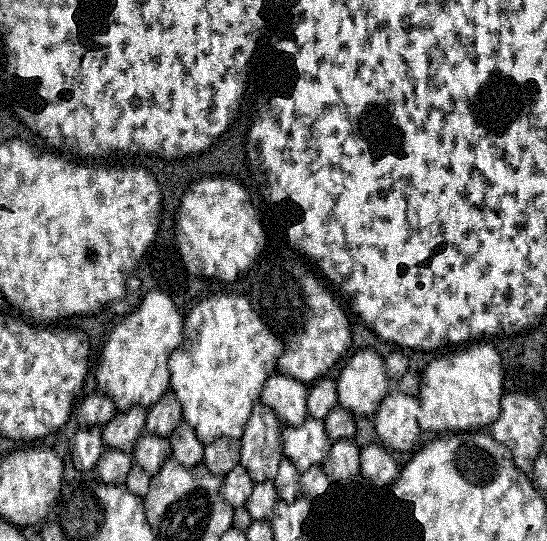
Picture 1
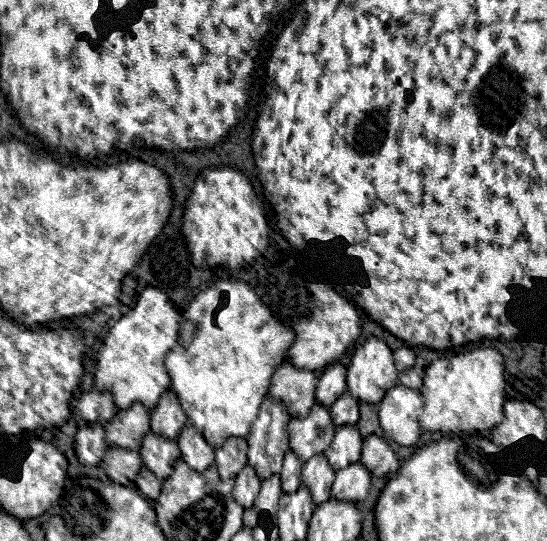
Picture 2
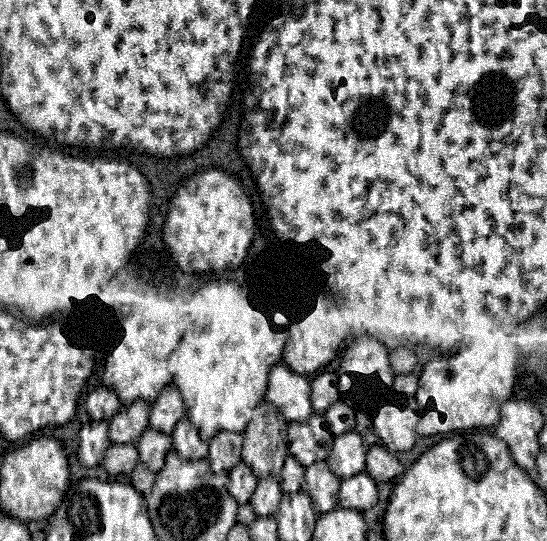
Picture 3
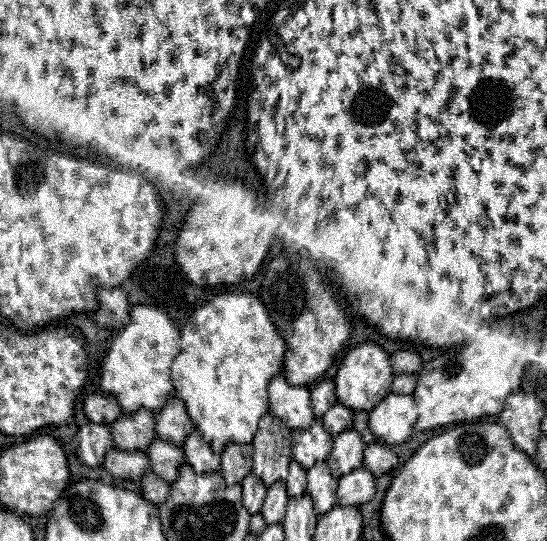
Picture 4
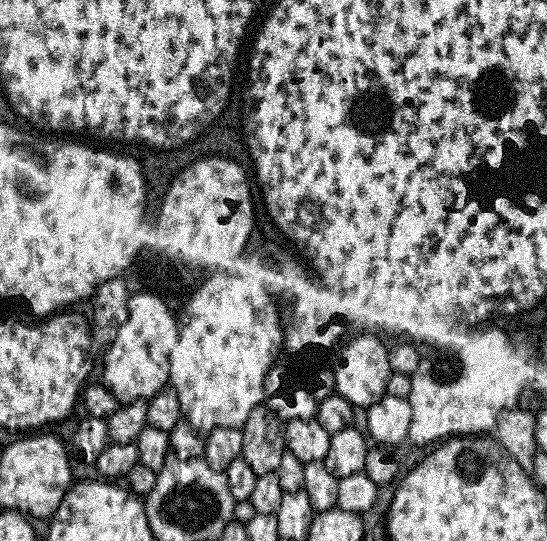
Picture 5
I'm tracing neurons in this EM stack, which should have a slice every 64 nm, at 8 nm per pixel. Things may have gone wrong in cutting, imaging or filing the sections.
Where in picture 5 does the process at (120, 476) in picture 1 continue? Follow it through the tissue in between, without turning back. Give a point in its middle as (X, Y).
(118, 460)

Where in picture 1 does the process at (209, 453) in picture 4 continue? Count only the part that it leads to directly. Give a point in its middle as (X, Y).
(187, 450)

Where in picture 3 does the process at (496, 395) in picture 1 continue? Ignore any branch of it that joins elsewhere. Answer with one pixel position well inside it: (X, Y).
(463, 390)

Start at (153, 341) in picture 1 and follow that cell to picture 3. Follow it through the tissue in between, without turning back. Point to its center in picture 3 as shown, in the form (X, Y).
(137, 366)

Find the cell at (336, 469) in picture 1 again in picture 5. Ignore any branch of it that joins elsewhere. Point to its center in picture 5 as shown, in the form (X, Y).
(348, 455)

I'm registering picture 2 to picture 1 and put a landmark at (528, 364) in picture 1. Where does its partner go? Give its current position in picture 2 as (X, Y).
(527, 369)

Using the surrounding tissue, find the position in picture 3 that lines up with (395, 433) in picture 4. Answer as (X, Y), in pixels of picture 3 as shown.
(396, 437)

